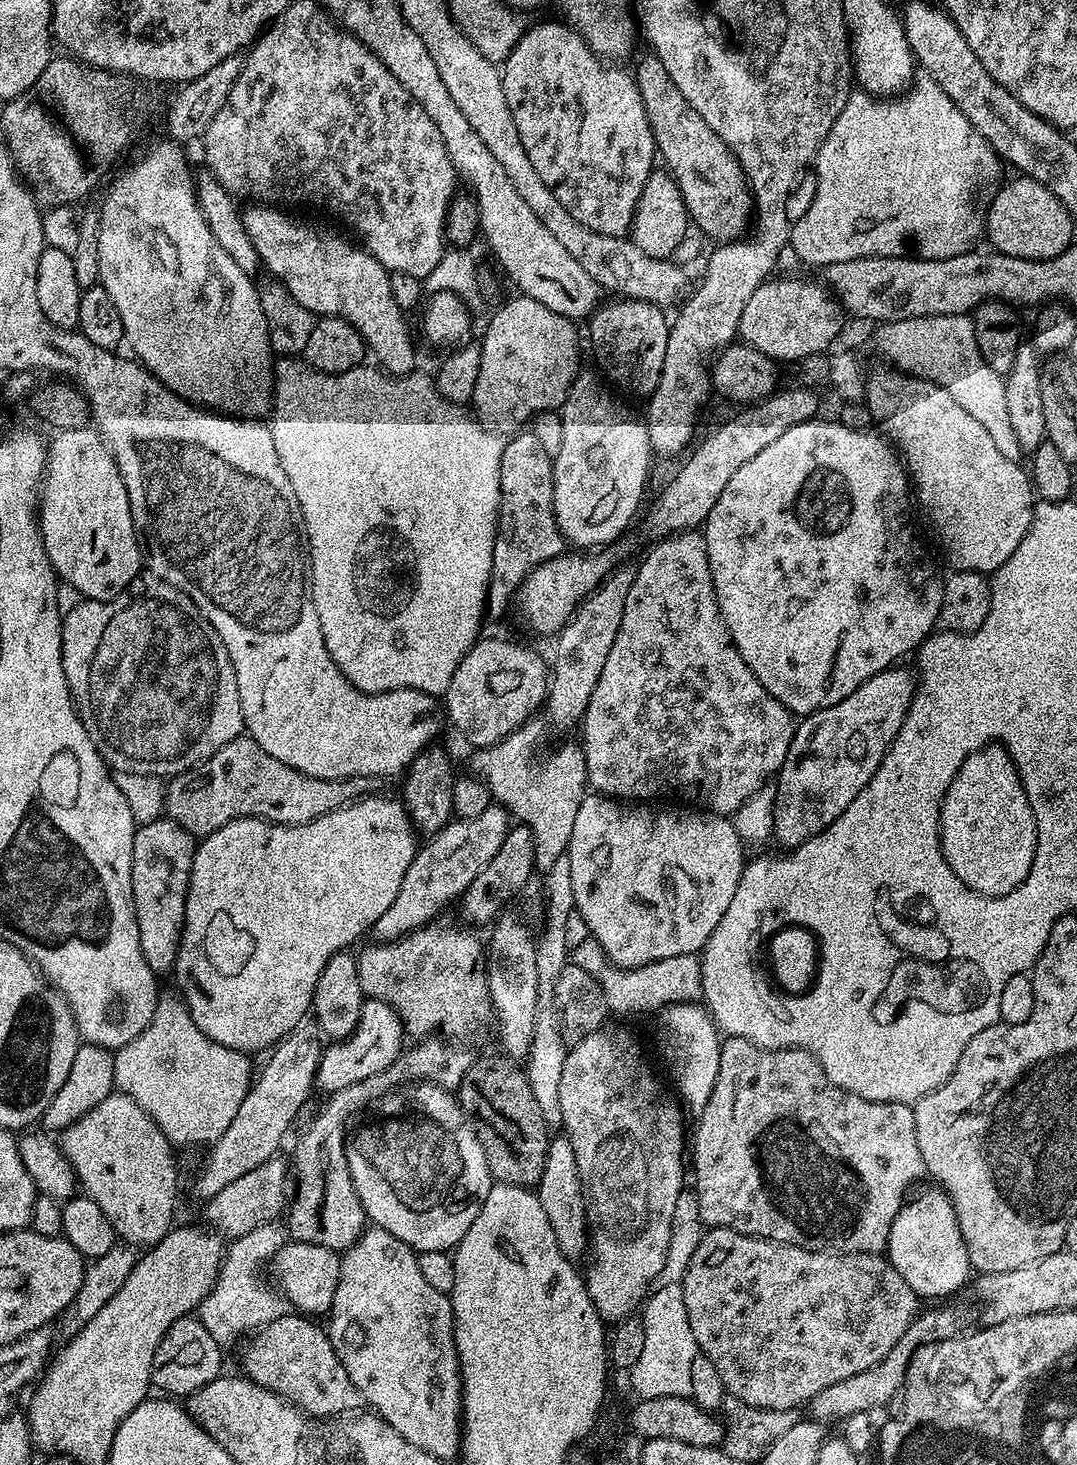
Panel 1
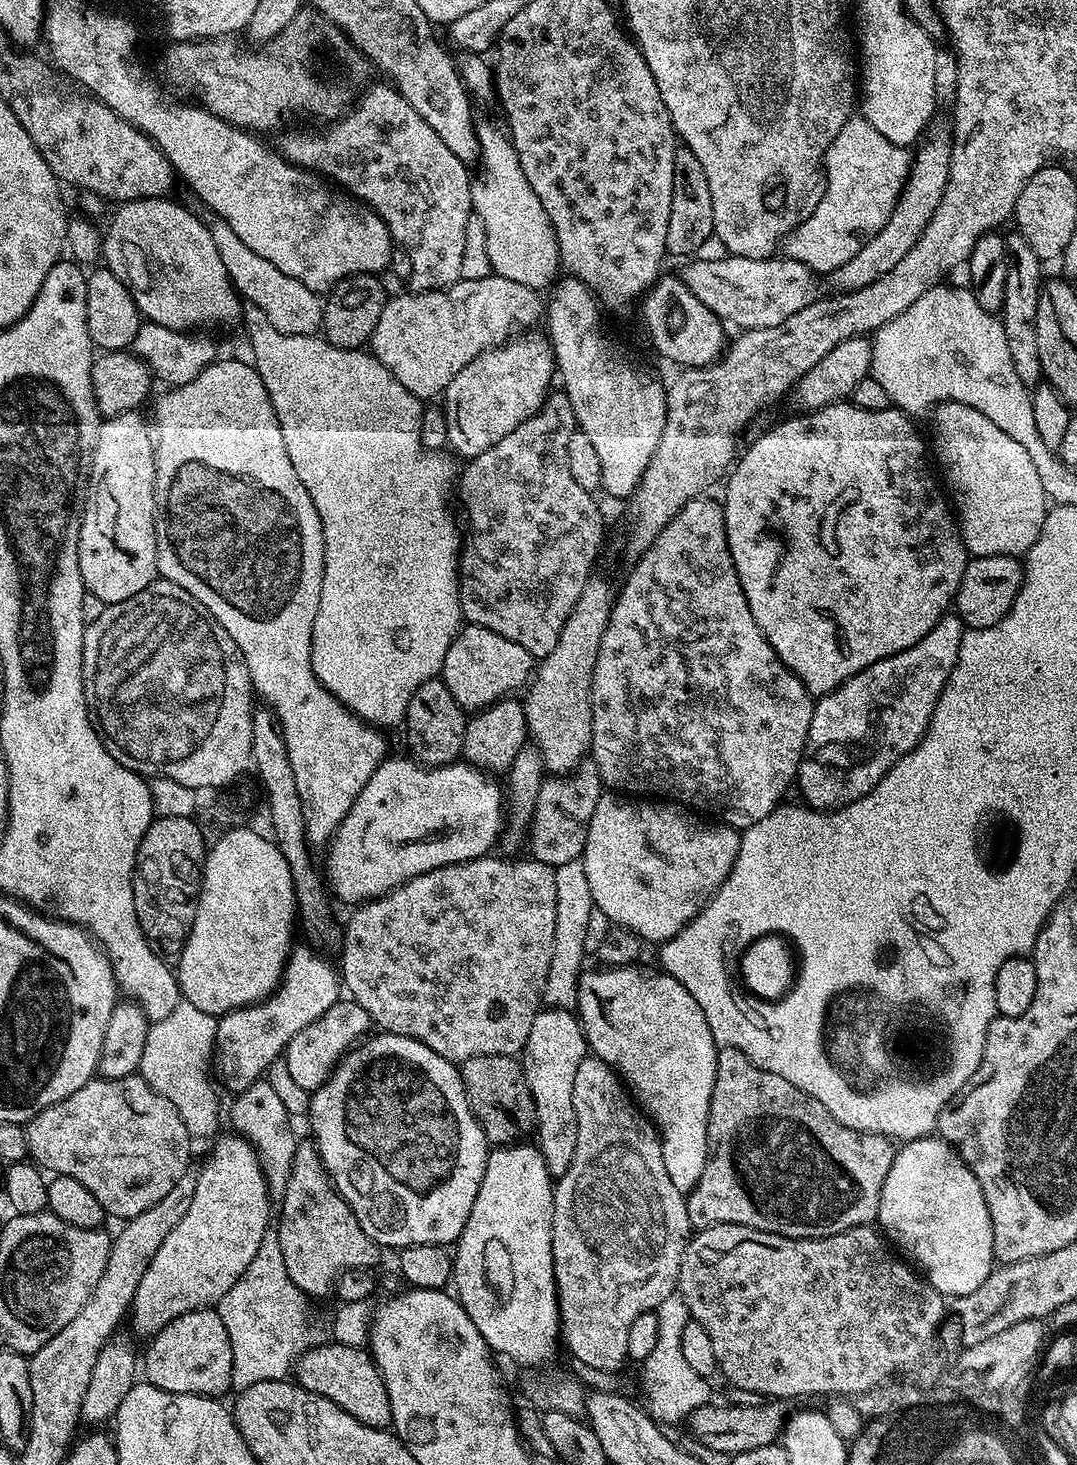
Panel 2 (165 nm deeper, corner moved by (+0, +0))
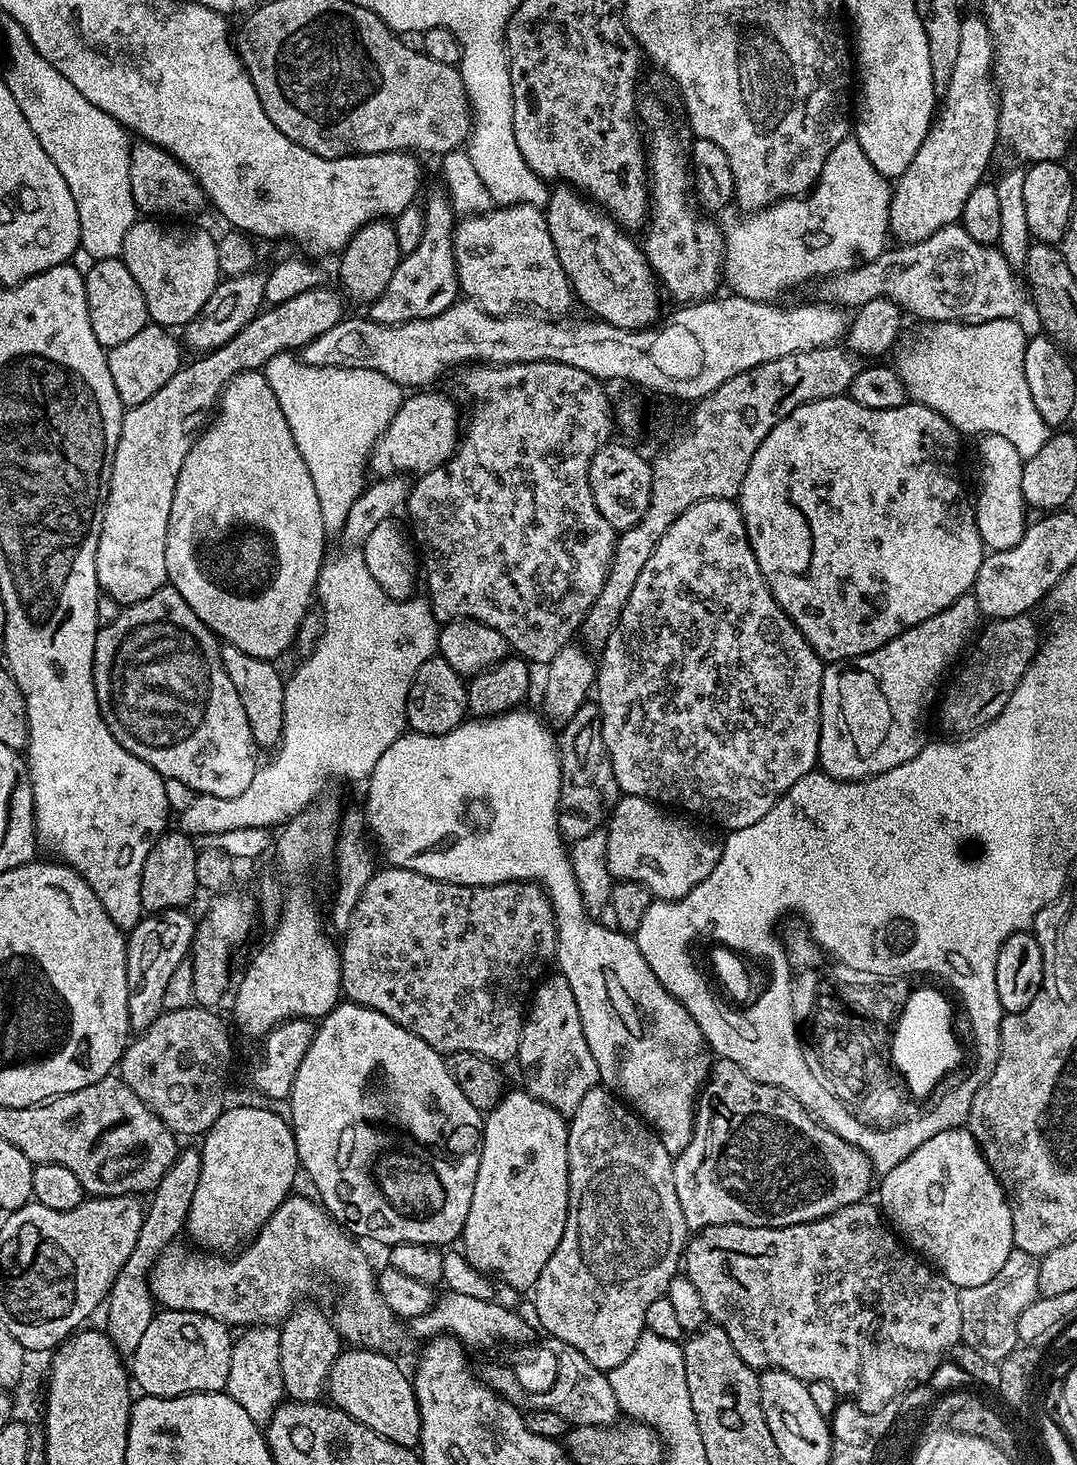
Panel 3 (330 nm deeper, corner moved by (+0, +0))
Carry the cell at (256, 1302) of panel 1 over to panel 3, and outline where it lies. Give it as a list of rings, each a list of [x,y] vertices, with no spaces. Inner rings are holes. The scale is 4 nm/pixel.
[[[248,1326],[241,1336],[235,1337],[230,1354],[230,1378],[226,1389],[228,1396],[254,1418],[254,1422],[267,1426],[274,1410],[285,1399],[282,1382],[282,1362],[278,1362],[280,1330],[276,1326]]]

